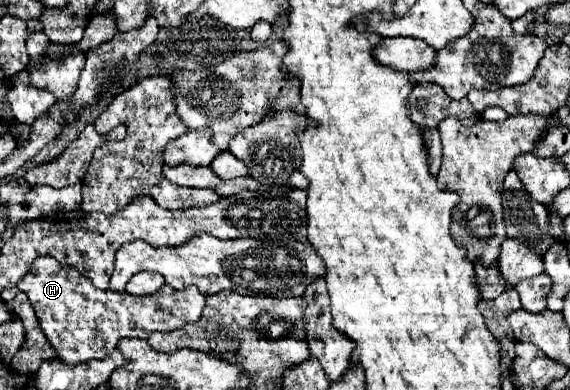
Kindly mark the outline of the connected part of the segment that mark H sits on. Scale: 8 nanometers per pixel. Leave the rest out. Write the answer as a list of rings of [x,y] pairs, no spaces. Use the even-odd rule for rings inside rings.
[[[36,258],[28,274],[18,282],[28,296],[38,322],[50,340],[58,358],[66,364],[82,364],[92,358],[110,354],[122,338],[148,338],[152,332],[172,332],[196,322],[204,310],[204,296],[196,286],[172,290],[162,286],[148,296],[132,296],[128,292],[98,290],[92,282],[70,266],[60,266],[54,258]]]

